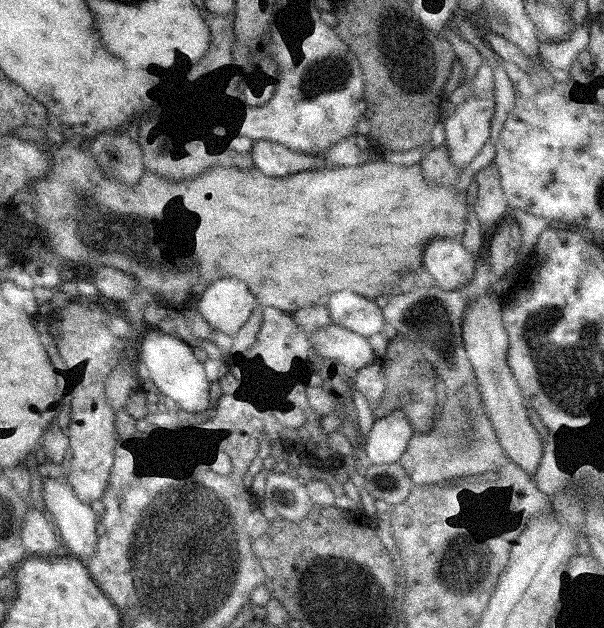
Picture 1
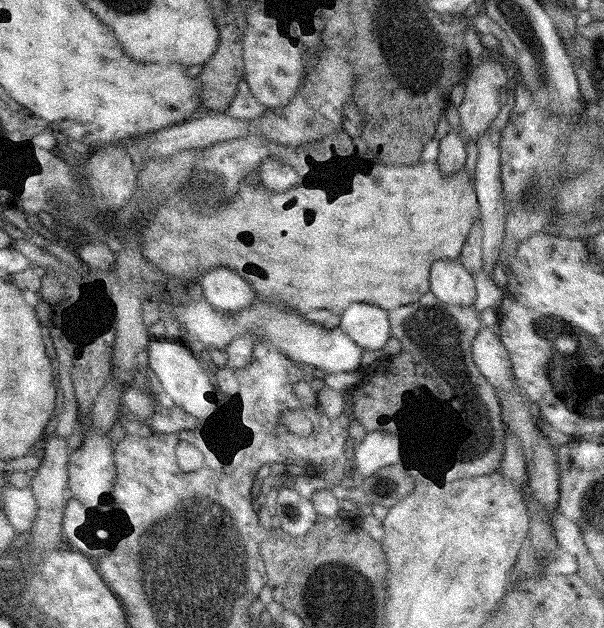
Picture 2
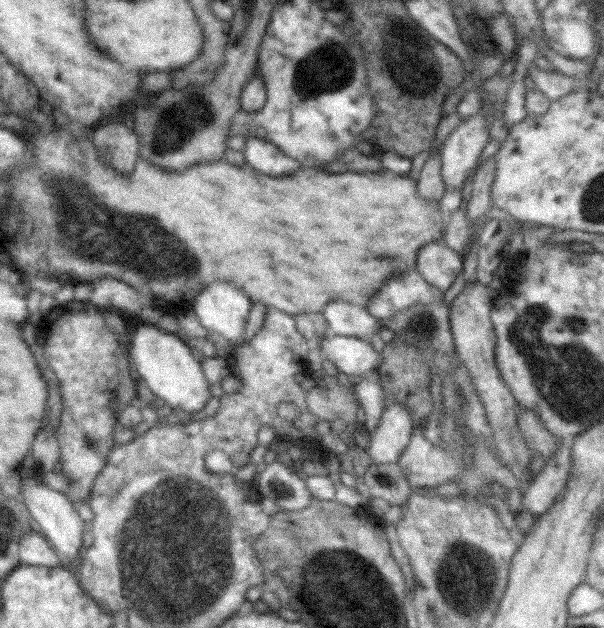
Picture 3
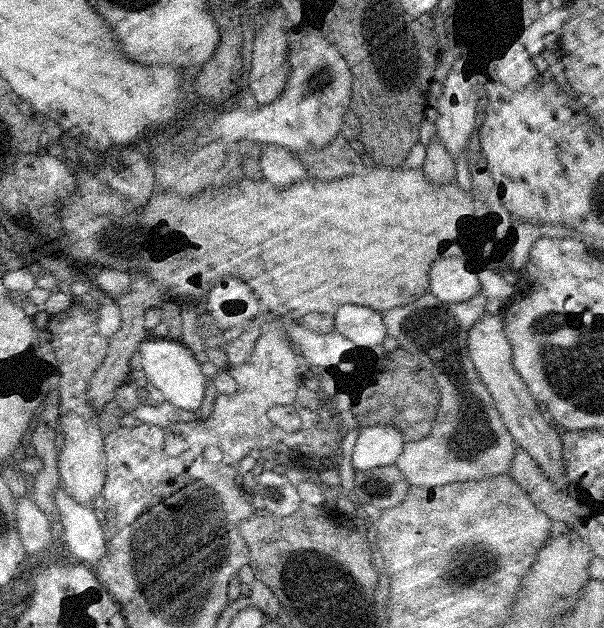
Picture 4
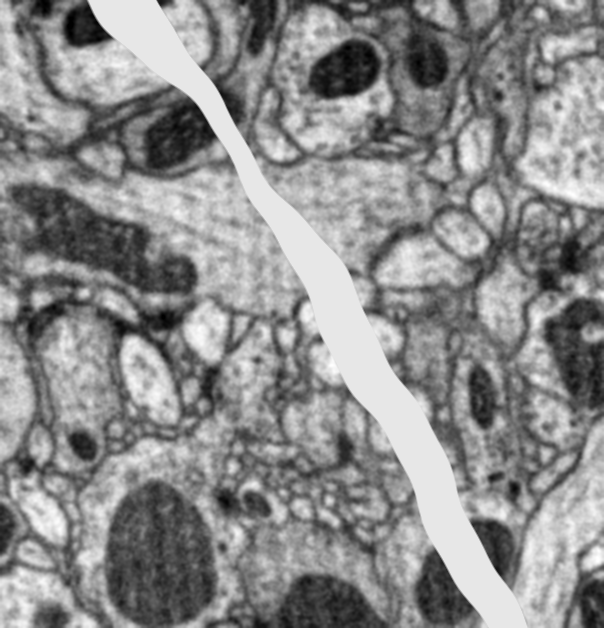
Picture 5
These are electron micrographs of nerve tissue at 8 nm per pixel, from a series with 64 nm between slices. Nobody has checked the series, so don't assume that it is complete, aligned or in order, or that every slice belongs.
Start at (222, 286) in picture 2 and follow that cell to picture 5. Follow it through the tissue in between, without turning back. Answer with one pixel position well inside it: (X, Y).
(206, 330)

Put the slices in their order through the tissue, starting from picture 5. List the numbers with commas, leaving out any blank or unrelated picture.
5, 3, 1, 4, 2

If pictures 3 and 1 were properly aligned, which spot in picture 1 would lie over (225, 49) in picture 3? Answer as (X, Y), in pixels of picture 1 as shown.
(227, 45)

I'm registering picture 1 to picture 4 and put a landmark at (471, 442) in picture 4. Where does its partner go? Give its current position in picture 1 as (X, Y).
(465, 442)

